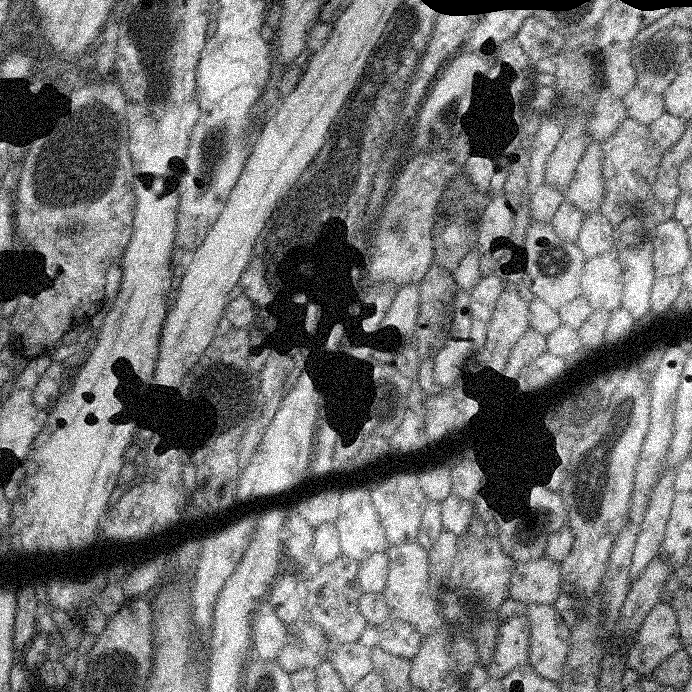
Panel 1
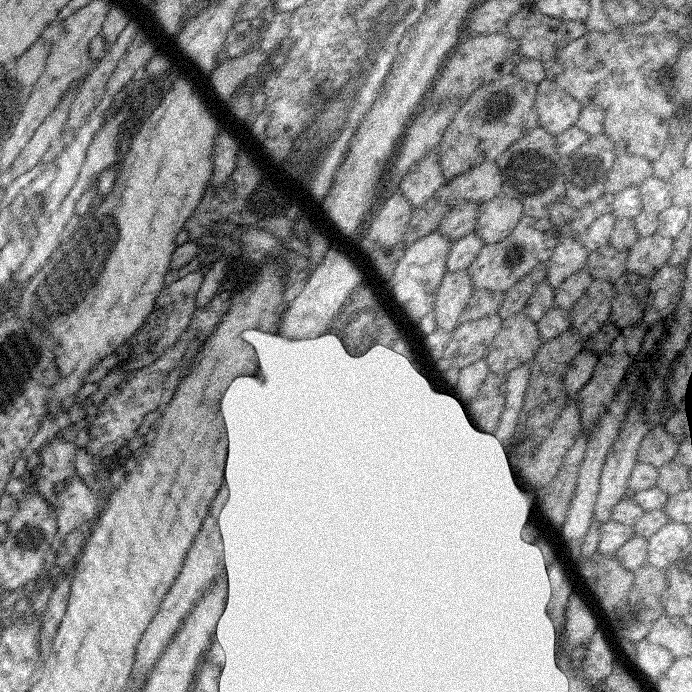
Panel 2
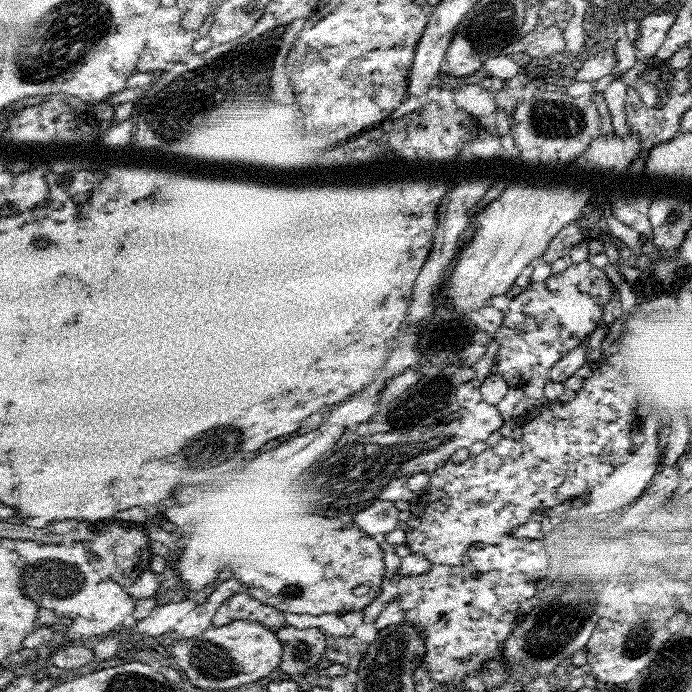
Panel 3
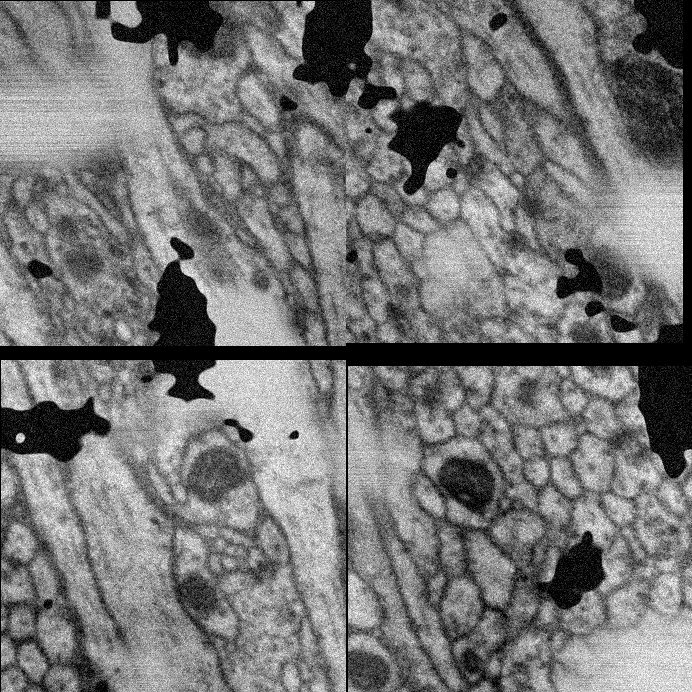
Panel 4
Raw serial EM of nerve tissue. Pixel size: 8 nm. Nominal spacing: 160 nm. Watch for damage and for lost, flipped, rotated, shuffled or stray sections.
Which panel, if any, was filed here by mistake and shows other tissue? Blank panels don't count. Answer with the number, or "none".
3

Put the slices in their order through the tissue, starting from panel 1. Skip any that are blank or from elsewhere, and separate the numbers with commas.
1, 4, 2

